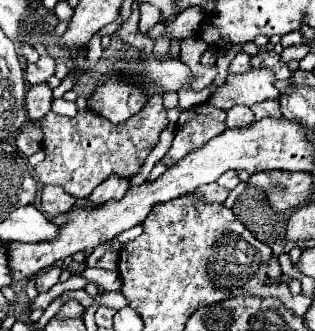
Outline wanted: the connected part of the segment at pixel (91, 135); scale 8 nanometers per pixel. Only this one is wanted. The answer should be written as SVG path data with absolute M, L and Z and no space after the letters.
M151 95L147 105L119 127L93 111L79 111L73 119L51 111L45 115L45 119L41 119L45 133L45 159L35 167L35 179L43 185L61 185L69 195L85 199L91 195L97 183L105 181L111 173L125 173L125 177L133 177L151 149L157 145L159 135L167 125L169 121L161 95Z

